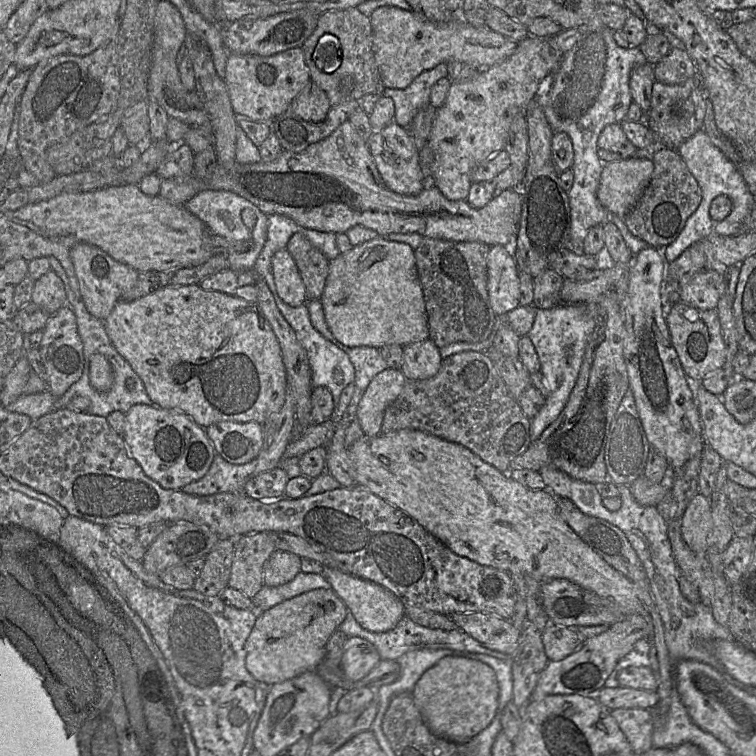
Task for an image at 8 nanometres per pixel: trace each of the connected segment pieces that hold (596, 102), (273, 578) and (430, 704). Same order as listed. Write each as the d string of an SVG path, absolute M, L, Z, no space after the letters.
M599 18L581 25L580 38L565 53L553 74L551 90L543 102L545 117L554 133L565 132L571 139L574 158L571 169L574 180L567 192L570 206L570 246L574 253L583 254L583 241L590 228L610 221L610 213L600 204L596 193L605 164L597 154L597 141L605 126L620 124L626 119L632 97L629 79L635 67L647 63L638 47L622 48L613 38L613 30Z
M275 550L264 566L264 585L277 587L292 581L301 572L301 562L296 554Z
M445 656L427 669L412 691L414 703L430 731L448 741L464 744L493 720L499 703L495 671L465 656Z

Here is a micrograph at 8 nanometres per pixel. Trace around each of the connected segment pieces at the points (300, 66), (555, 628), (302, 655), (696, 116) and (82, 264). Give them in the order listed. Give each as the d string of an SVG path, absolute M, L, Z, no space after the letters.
M295 47L271 56L228 54L224 81L232 108L238 117L252 121L274 119L291 108L293 99L310 80L302 47Z
M549 623L543 632L542 642L548 659L557 661L578 650L582 639L569 627Z
M315 589L259 612L245 643L245 666L258 681L268 685L315 670L325 655L325 646L344 621L348 609L333 589Z
M693 77L677 85L655 81L652 86L650 108L645 113L645 123L656 137L655 144L662 144L669 149L677 149L697 131L703 129L706 99L705 91L696 86Z
M79 242L70 249L70 258L74 266L79 285L80 298L87 311L99 320L104 320L116 303L135 286L139 272L129 265L114 260L99 247Z

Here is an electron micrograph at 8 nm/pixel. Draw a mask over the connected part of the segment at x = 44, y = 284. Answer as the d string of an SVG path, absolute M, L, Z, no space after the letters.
M52 269L35 280L31 301L50 316L66 305L66 298L63 281Z

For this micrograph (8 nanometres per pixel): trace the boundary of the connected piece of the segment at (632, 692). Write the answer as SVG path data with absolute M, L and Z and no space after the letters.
M606 685L598 691L597 700L610 711L616 708L651 709L658 703L656 690L641 690Z

